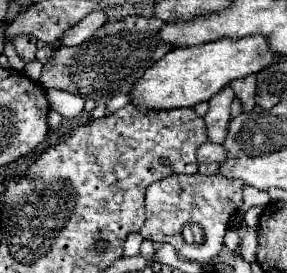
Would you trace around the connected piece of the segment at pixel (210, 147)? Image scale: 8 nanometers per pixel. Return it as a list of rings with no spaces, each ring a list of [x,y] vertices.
[[[204,143],[198,149],[198,161],[200,163],[222,163],[224,159],[228,159],[228,153],[224,151],[224,145],[216,145],[216,143]]]

